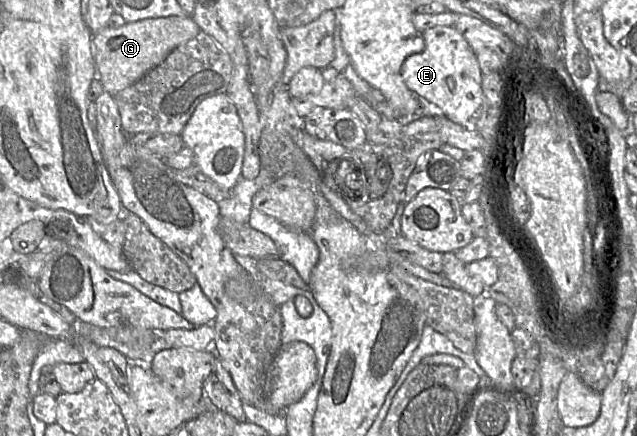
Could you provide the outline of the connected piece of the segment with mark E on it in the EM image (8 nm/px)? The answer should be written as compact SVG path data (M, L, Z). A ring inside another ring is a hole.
M435 26L433 28L429 28L423 32L423 37L425 41L425 48L421 53L415 53L409 55L404 62L402 63L400 69L400 75L402 77L403 82L407 86L407 88L413 92L417 97L421 97L425 99L428 103L430 103L431 110L437 111L437 113L445 116L450 121L461 125L466 128L475 128L475 123L479 118L479 112L481 110L482 102L483 102L483 91L482 91L482 77L483 73L479 66L478 60L472 51L470 45L464 38L464 36L454 27L454 26Z

